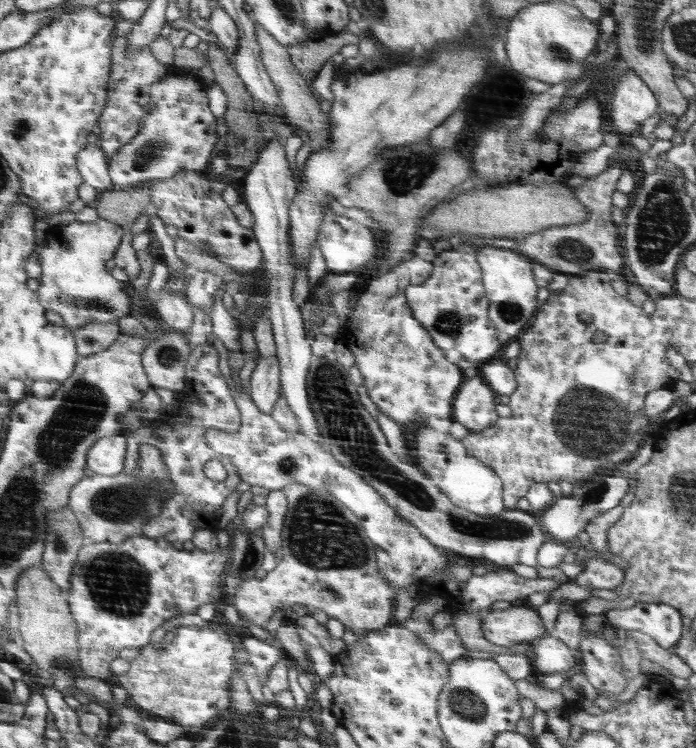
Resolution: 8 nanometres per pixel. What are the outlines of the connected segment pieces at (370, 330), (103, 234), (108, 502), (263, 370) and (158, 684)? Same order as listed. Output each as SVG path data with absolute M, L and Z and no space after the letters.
M414 254L390 271L377 274L366 284L366 290L357 301L355 310L347 320L341 341L354 355L355 365L363 376L363 385L367 388L370 400L378 406L382 414L396 422L414 424L428 422L428 418L448 418L452 414L452 400L462 384L462 372L456 364L450 364L444 358L444 352L433 344L433 340L418 320L414 319L407 304L405 291L408 286L418 286L429 280L433 274L433 261Z
M98 219L94 222L74 221L62 227L60 236L48 238L46 246L36 248L40 251L40 259L43 264L43 279L41 288L37 294L47 309L58 312L66 322L66 328L75 333L87 326L89 322L101 324L113 324L124 317L131 316L130 298L132 298L132 286L118 280L111 271L106 268L106 262L111 258L116 260L118 249L124 239L124 228L120 223L106 219Z
M145 442L140 456L140 472L130 476L122 472L118 476L95 473L86 476L74 486L69 506L79 518L84 534L89 542L124 543L130 537L144 534L144 525L152 517L162 513L166 501L176 493L176 484L170 478L164 452L158 445Z
M276 356L257 360L251 374L250 394L260 411L272 414L274 403L281 398L281 364Z
M210 622L211 625L204 627L191 625L178 627L177 629L174 628L173 631L167 633L162 642L154 643L154 645L150 643L149 646L141 649L140 654L132 660L130 671L126 672L126 674L119 675L120 684L129 691L130 699L141 713L152 714L165 719L172 719L180 724L184 724L184 726L190 728L192 731L194 731L194 728L204 726L204 724L207 724L206 722L210 722L210 720L216 718L216 716L221 717L222 715L227 714L228 708L232 707L233 702L232 691L234 690L232 690L232 677L234 677L234 667L236 667L236 664L234 664L234 657L239 647L239 643L232 640L232 636L228 634L225 625L220 624L220 622Z

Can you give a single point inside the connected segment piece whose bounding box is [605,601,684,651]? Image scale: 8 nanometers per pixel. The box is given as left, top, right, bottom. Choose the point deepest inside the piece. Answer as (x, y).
(661, 622)

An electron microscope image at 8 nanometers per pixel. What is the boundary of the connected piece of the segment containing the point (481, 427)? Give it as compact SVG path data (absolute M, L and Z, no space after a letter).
M467 378L458 392L458 402L454 403L454 421L464 426L470 433L486 431L497 423L494 412L494 394L482 378Z

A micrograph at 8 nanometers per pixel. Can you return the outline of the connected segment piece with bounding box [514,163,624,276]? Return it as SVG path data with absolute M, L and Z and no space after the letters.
M614 163L600 174L586 177L584 185L573 188L576 200L582 202L590 214L586 222L548 227L539 233L526 235L518 240L518 247L514 250L528 256L532 261L544 264L554 272L566 273L568 276L585 274L588 270L620 270L624 260L618 248L618 228L614 226L612 214L610 214L612 188L616 192L620 172L622 172L620 166Z

